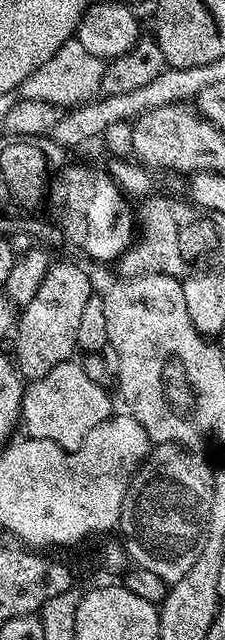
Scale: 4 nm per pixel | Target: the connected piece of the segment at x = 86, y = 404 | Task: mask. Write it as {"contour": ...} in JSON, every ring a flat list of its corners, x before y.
{"contour":[[75,361,59,363,45,377,32,379,23,393,22,426,27,426,26,434,33,439,53,441,58,447,75,451,113,413,108,388,92,381,82,365]]}

